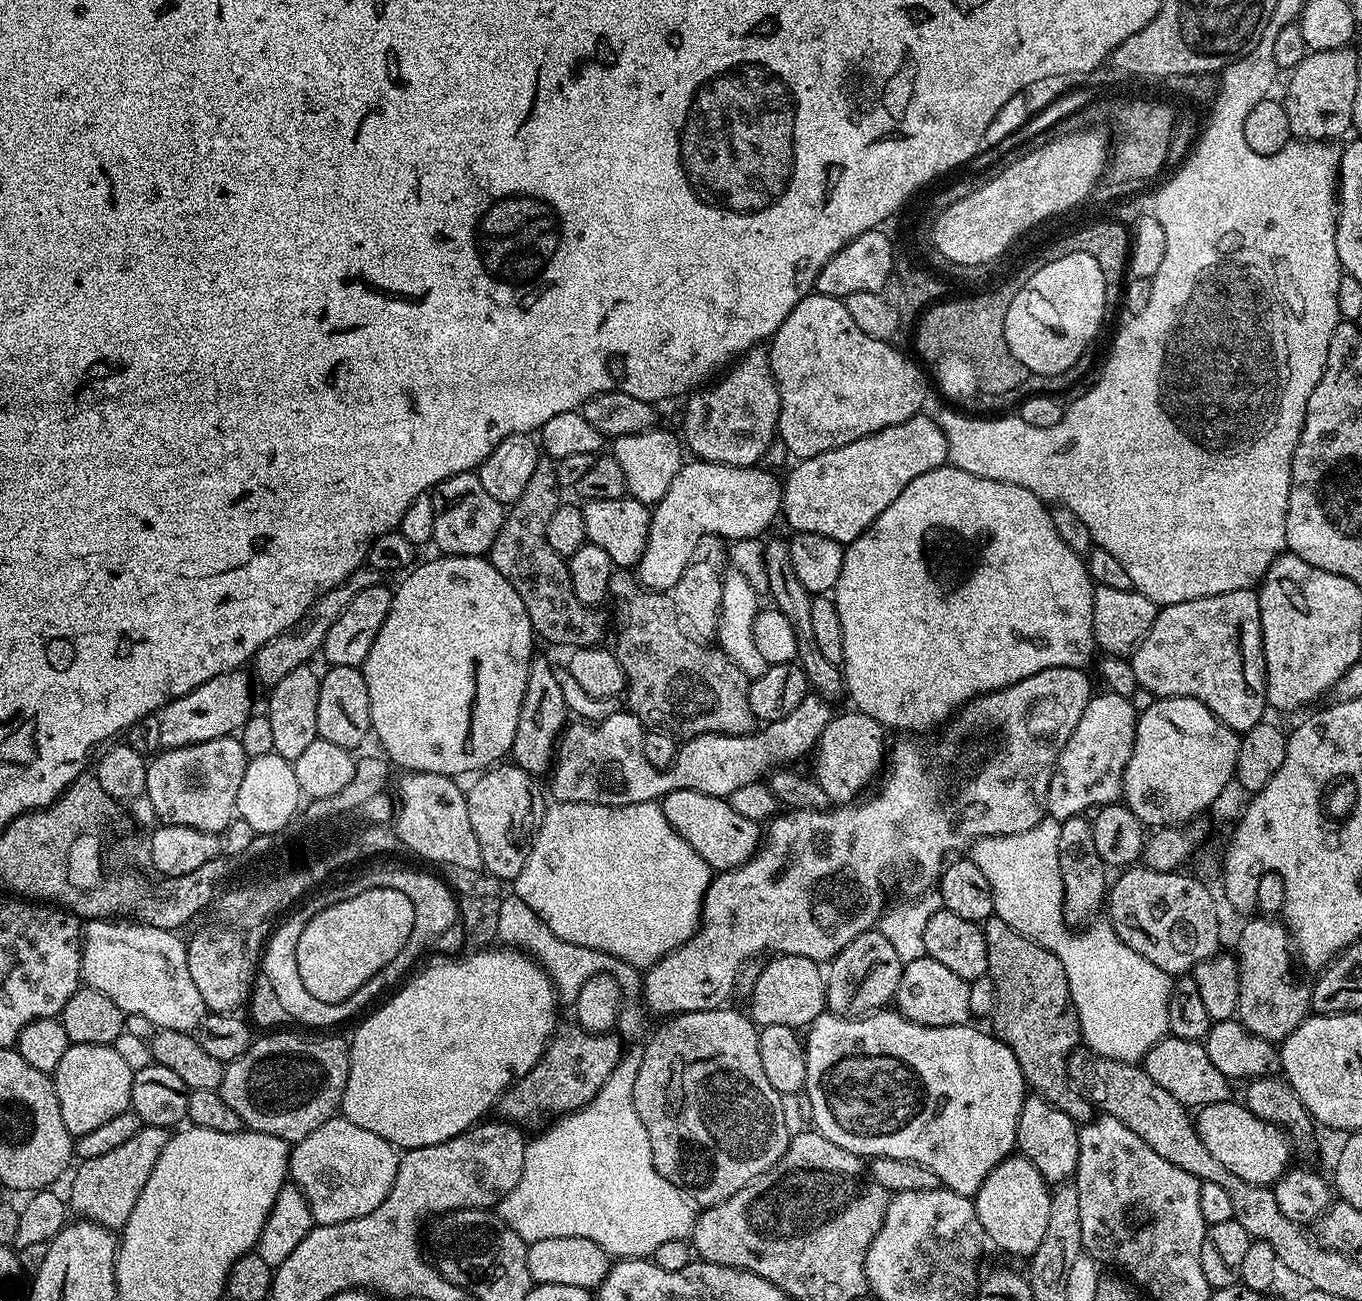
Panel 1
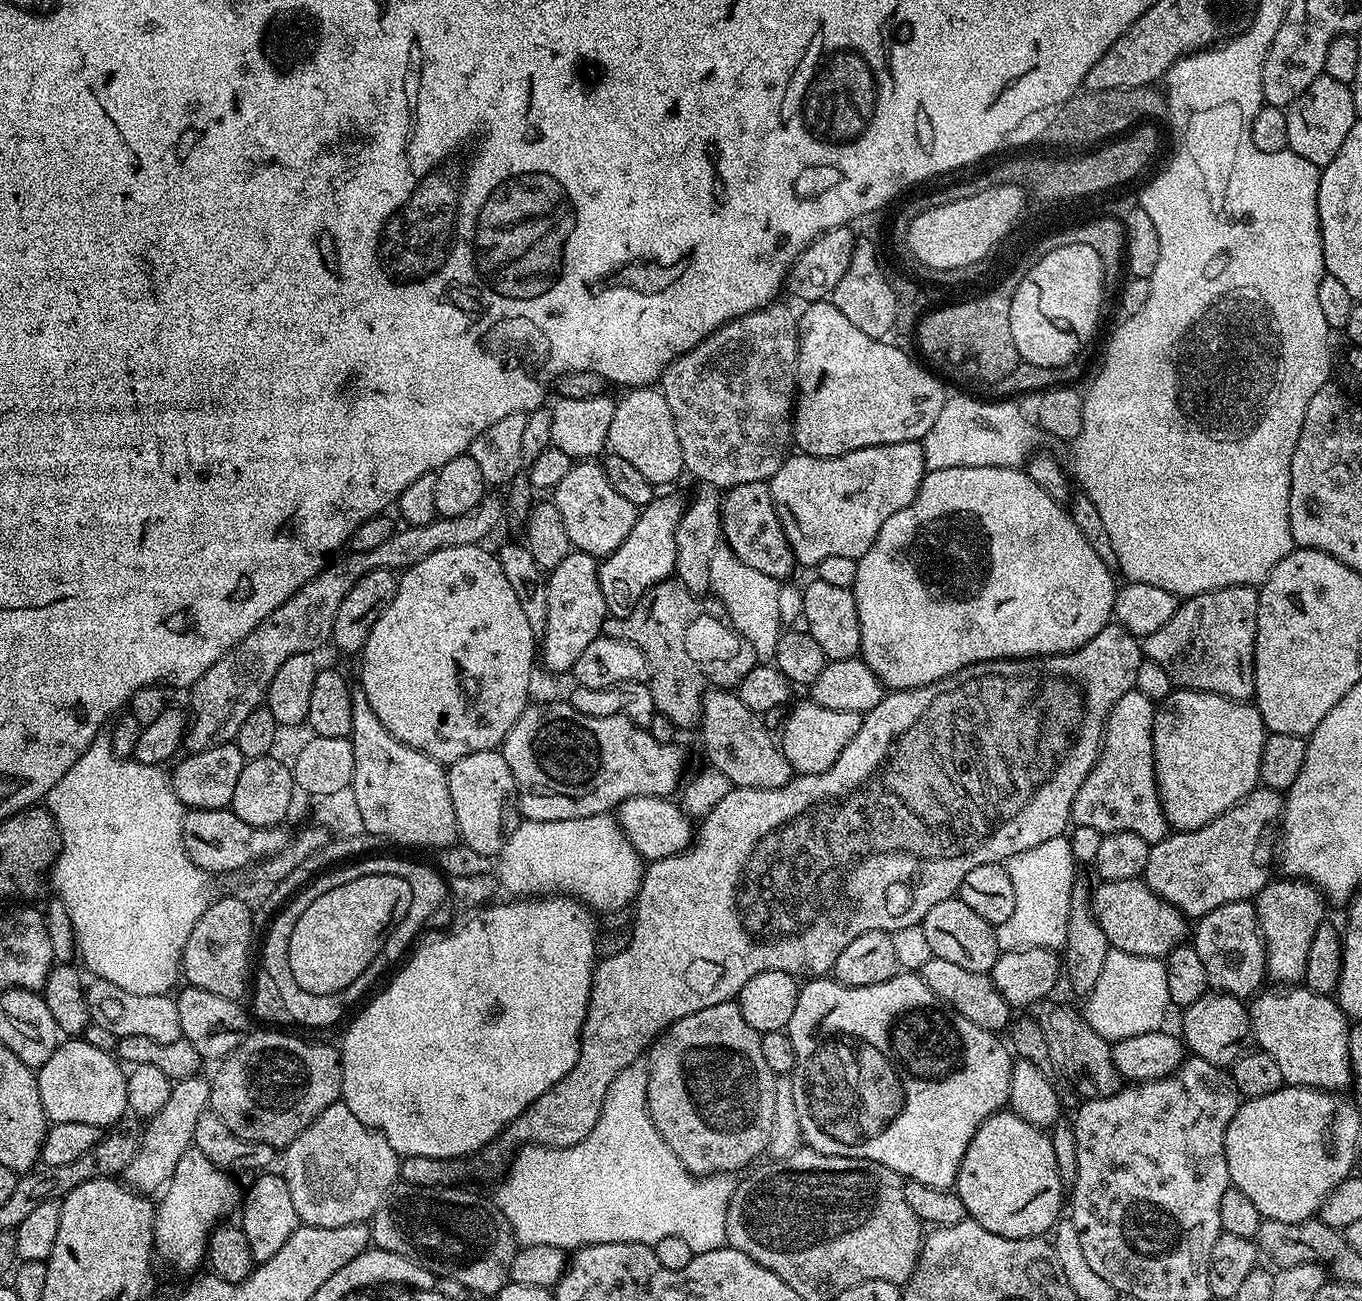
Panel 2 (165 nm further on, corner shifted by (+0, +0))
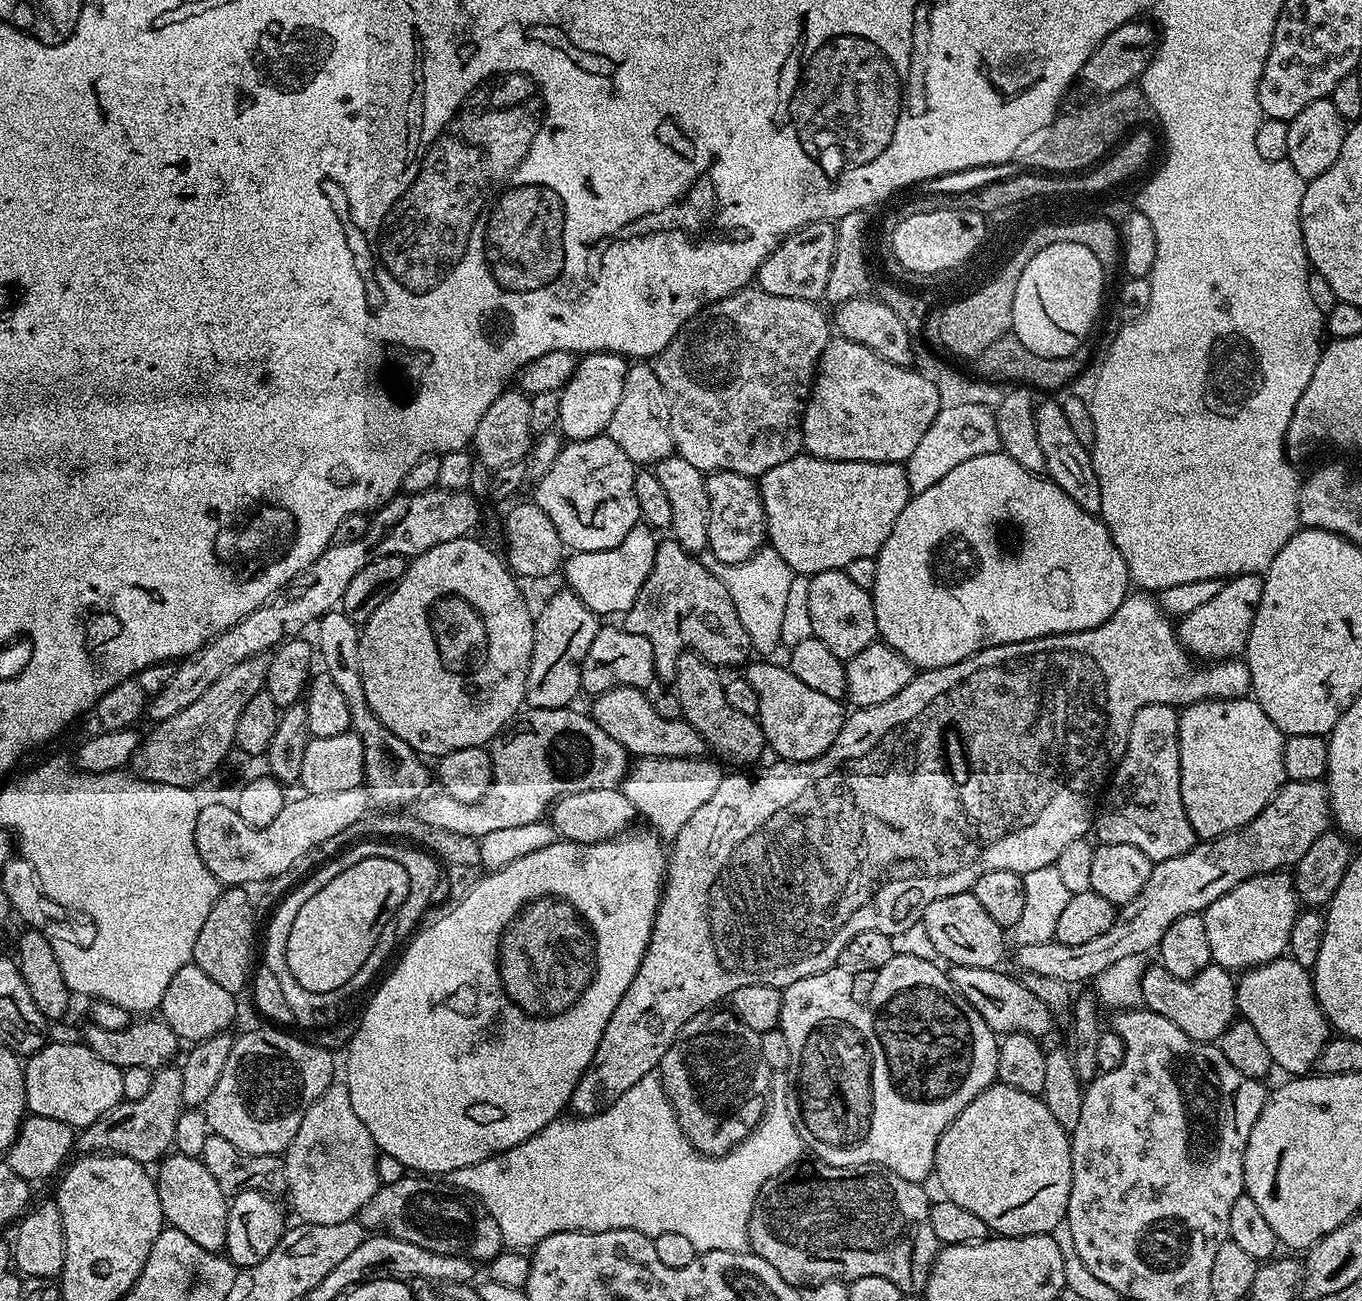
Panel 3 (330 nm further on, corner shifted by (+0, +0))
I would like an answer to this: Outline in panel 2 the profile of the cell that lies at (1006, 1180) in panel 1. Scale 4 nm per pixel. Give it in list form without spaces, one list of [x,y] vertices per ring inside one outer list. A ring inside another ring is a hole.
[[[1011,1110],[998,1111],[978,1126],[960,1163],[954,1190],[958,1198],[962,1198],[962,1206],[971,1219],[1006,1238],[1043,1237],[1051,1233],[1061,1219],[1060,1207],[1066,1204],[1066,1184],[1058,1174],[1058,1162],[1054,1162],[1051,1135],[1045,1129],[1018,1118]]]

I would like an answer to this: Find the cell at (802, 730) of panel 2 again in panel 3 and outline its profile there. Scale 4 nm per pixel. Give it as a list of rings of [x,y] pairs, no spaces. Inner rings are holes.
[[[783,663],[751,664],[747,665],[746,678],[758,694],[758,719],[767,747],[771,751],[773,748],[781,761],[794,764],[826,754],[844,725],[845,705],[834,698],[826,698],[826,694],[818,694],[818,690],[810,690],[810,686],[794,678]]]

